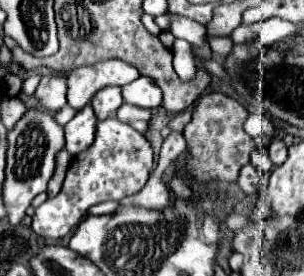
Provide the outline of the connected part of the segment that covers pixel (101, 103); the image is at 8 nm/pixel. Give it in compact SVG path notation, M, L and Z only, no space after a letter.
M107 87L107 89L99 91L99 95L95 95L91 105L93 105L97 119L107 119L107 117L115 115L115 111L123 105L121 89L119 87Z

